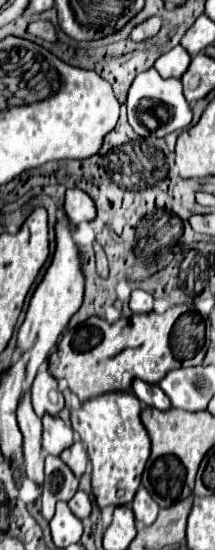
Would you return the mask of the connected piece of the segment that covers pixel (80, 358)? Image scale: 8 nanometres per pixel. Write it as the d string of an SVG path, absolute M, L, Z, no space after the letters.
M182 305L168 309L166 313L144 313L144 315L132 315L130 319L118 319L116 323L108 323L98 317L90 317L76 329L70 329L64 333L64 337L58 343L58 351L54 351L48 359L50 373L56 379L66 379L68 387L74 395L78 395L80 401L88 401L96 395L108 393L108 391L126 391L132 385L132 379L142 379L146 383L160 383L164 375L176 367L182 367L182 361L178 361L170 347L170 333L176 323L176 319L186 309Z

